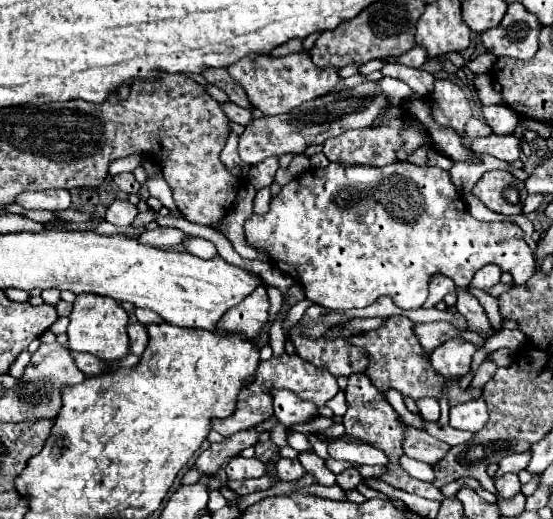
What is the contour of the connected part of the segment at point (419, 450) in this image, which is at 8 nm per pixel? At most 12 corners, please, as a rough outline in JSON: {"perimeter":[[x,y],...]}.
{"perimeter":[[405,429],[407,457],[439,463],[449,445],[427,431]]}

